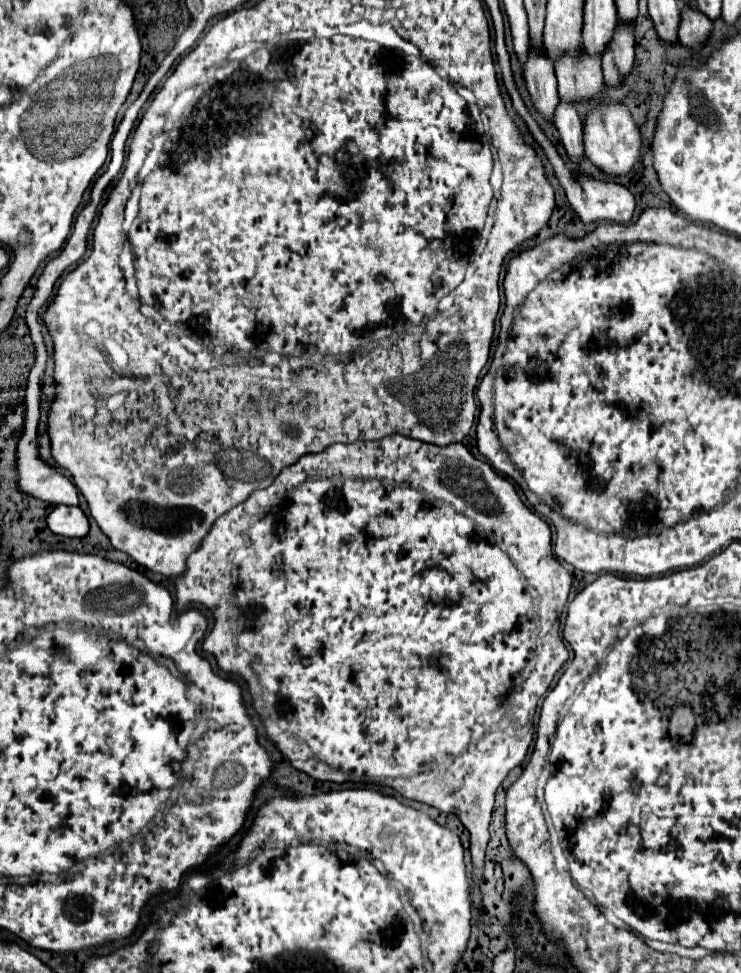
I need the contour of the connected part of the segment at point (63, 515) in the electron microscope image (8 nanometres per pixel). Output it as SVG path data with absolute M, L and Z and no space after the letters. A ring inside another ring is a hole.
M55 506L47 524L51 532L69 538L83 538L89 532L89 520L79 506Z

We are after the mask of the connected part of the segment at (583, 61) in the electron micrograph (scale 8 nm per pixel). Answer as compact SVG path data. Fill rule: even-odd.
M585 48L579 56L559 56L555 60L555 76L559 80L559 96L567 102L595 96L603 86L601 56L589 54Z

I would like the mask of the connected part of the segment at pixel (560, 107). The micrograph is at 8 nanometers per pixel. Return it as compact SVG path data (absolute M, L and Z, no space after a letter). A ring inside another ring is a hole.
M559 100L555 114L553 114L553 124L561 134L561 142L567 150L567 154L571 158L583 158L583 154L585 154L583 138L581 138L583 124L575 110L575 104L567 104L567 102Z

